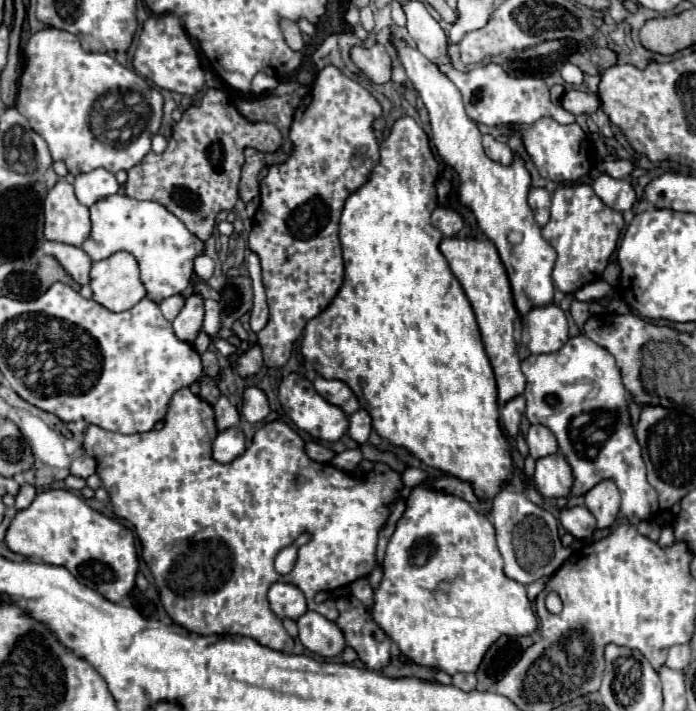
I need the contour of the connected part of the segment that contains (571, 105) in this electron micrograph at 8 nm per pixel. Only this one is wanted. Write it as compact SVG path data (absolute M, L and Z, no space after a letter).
M571 89L561 97L561 107L567 109L573 115L581 115L581 113L595 113L599 107L599 99L593 93L587 91L579 91L579 89Z

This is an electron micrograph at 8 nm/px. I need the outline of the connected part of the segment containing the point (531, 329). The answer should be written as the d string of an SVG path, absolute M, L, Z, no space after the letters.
M555 303L533 307L525 315L525 329L529 335L529 351L535 355L555 353L569 339L567 317Z

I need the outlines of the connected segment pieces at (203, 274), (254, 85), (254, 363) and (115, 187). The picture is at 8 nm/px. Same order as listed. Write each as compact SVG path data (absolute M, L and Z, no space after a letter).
M199 255L195 257L195 273L201 277L201 279L209 279L213 275L213 267L215 267L215 261L209 257L209 255Z
M257 73L251 81L251 91L253 93L267 93L267 91L275 91L277 89L277 79L275 77L269 77L265 73Z
M253 345L243 357L239 357L235 361L235 369L241 377L249 377L249 375L255 375L263 365L263 355L261 355L261 349L259 345Z
M95 169L91 173L77 175L73 185L75 185L77 199L87 207L91 207L93 203L97 203L109 195L115 195L121 189L115 175L105 169Z

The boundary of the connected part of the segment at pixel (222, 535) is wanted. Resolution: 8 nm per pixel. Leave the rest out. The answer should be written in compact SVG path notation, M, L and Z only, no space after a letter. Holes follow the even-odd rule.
M183 387L169 403L163 429L121 435L89 425L83 439L83 451L97 461L95 473L101 477L103 487L111 497L113 513L135 525L143 545L143 559L155 577L161 603L177 625L199 635L245 635L269 649L291 653L293 639L269 607L269 587L275 581L291 581L305 593L308 610L335 621L335 603L315 603L313 597L317 591L331 593L371 573L377 563L377 535L403 489L401 473L389 469L385 463L373 463L373 469L365 475L345 473L331 463L317 463L307 457L305 441L299 433L283 421L265 423L255 433L253 443L245 453L231 463L217 463L211 457L211 443L215 437L217 427L213 407L191 393L189 387ZM303 533L309 535L309 543L299 547L293 571L279 575L273 567L275 555Z

